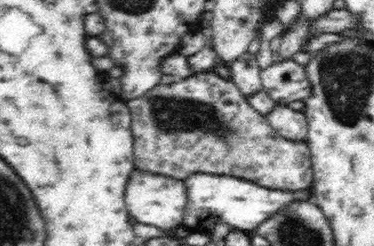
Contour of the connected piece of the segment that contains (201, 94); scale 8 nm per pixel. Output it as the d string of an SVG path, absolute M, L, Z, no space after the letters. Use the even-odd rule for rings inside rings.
M216 71L193 74L170 84L160 83L148 93L126 102L131 114L131 131L134 137L133 156L135 169L152 172L184 181L198 172L229 175L250 181L269 190L298 193L313 187L313 167L309 147L305 142L294 142L280 136L270 126L265 115L256 112L236 85ZM198 162L208 164L200 168Z

